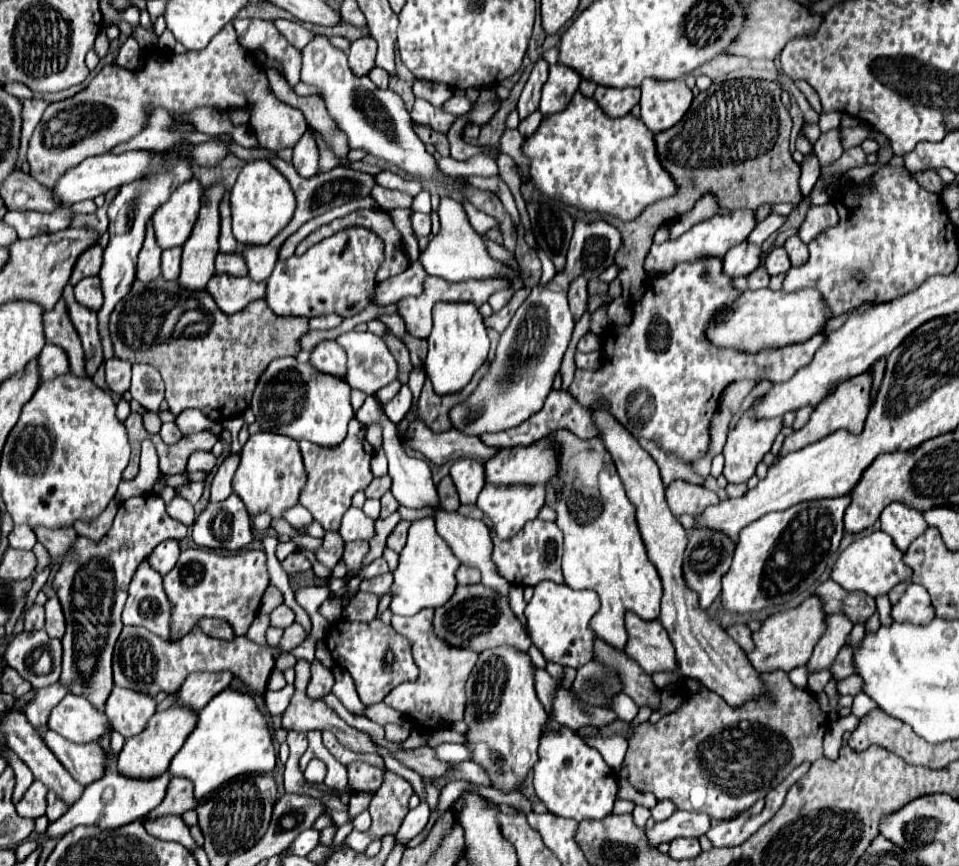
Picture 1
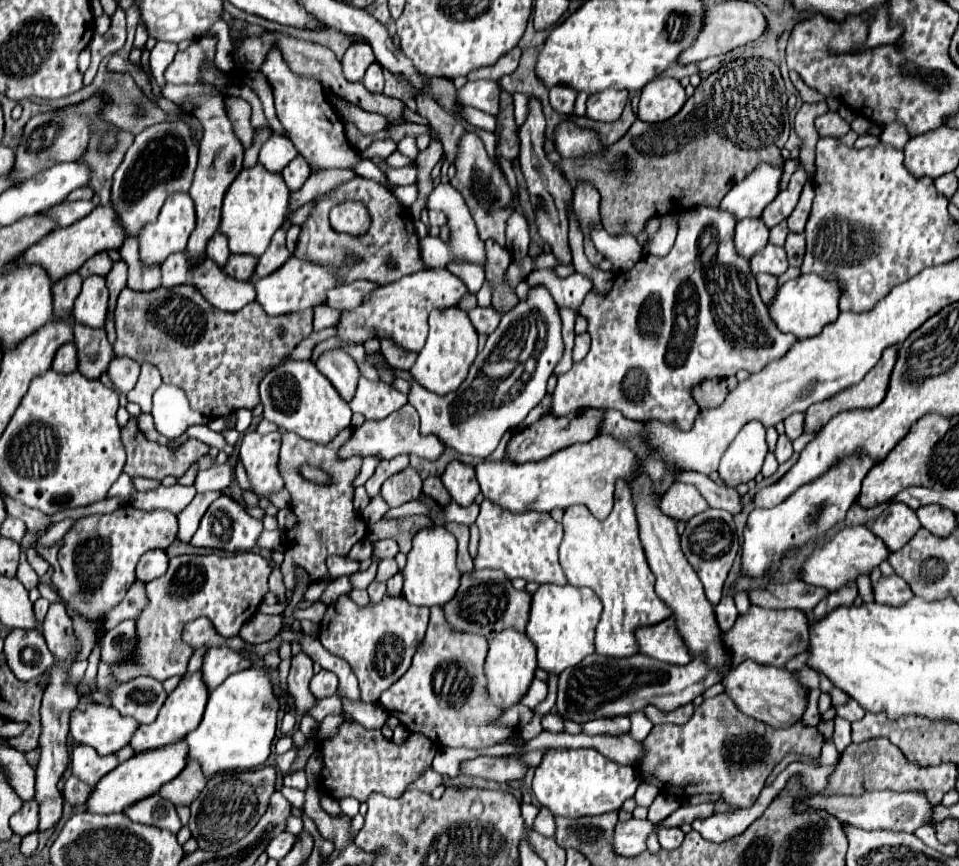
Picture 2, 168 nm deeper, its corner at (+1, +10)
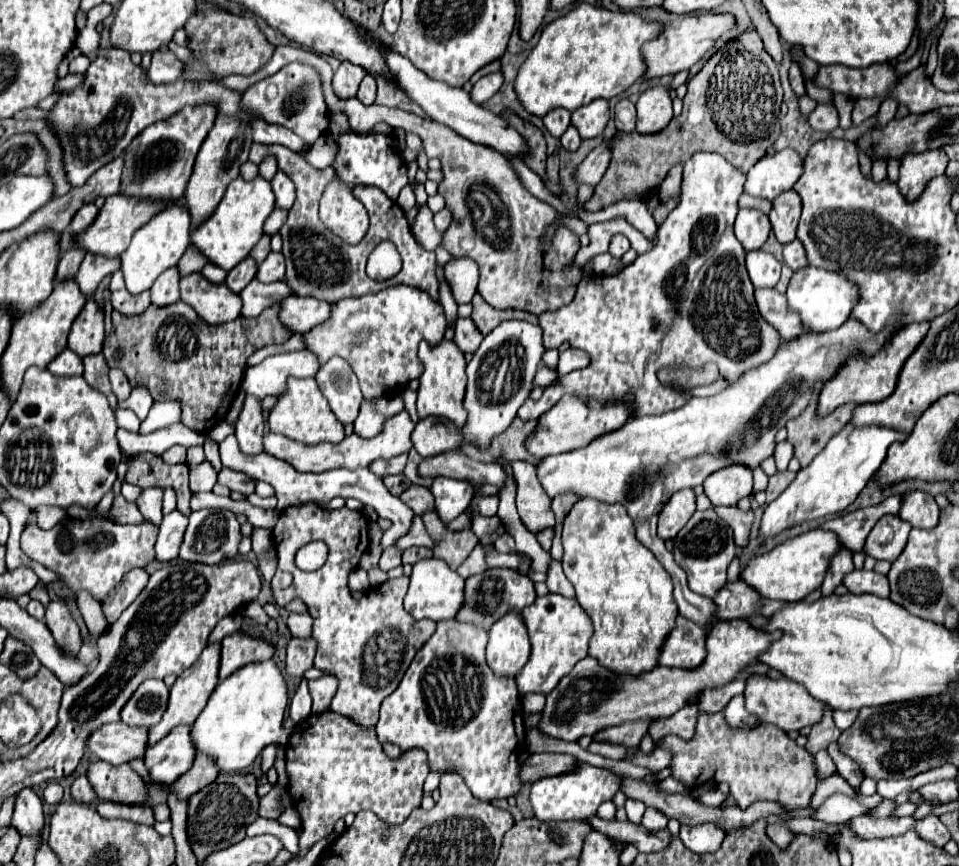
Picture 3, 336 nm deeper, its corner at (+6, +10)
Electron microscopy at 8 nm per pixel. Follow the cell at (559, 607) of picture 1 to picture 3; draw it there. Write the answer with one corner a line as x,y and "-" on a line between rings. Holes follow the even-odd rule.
561,595
537,597
535,603
523,609
523,619
531,639
531,655
525,667
515,675
517,691
521,697
529,693
549,695
559,681
575,667
575,663
587,657
587,643
591,639
591,621
579,607
577,599
561,599

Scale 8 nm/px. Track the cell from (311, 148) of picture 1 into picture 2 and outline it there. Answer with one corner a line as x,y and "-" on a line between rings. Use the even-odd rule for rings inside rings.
298,153
298,155
282,169
282,177
284,177
284,181
286,181
286,185
288,185
290,191
298,191
298,189
304,185
304,181
310,177
310,165
308,165
306,159

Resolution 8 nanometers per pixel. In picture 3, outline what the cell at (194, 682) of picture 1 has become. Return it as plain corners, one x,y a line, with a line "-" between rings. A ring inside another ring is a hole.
237,631
221,641
221,667
219,681
227,679
233,671
241,669
247,663
265,661
275,655
275,647
259,637
251,637
243,631

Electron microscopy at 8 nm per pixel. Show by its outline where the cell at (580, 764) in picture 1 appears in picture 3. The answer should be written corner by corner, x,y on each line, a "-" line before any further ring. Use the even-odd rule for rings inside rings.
579,763
573,773
539,779
531,785
531,805
535,817
541,821
573,821
593,817
597,807
603,801
611,801
611,797
619,791
619,777
607,769
593,767
587,763

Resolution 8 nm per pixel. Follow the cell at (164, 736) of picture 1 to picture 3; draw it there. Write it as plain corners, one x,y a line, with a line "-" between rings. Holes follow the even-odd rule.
211,643
203,649
201,657
191,665
191,669
183,671
175,685
171,687
171,697
169,697
169,707
161,719
159,725
149,729
149,745
153,745
155,741
161,741
165,735
171,733
171,729
179,727
179,725
193,725
195,719
199,717
199,713
203,711
209,695
213,693
215,685
219,683
219,657
221,657
221,643

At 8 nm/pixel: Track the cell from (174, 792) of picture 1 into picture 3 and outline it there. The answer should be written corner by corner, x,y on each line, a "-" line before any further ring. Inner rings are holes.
197,753
193,767
185,775
181,775
169,789
175,791
175,795
179,795
179,799
189,799
197,791
201,791
203,787
213,783
217,779
217,775
219,775
219,769
217,769
215,761
209,755

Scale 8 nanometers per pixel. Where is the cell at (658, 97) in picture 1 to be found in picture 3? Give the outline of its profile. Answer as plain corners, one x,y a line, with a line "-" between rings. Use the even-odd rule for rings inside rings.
661,85
641,93
637,101
637,133
653,135
663,131
673,119
673,105
669,91

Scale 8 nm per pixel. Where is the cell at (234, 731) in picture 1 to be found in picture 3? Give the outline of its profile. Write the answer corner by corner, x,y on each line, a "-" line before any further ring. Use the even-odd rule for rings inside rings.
273,659
241,667
215,687
203,713
193,723
195,747
211,755
221,771
243,771
267,745
288,743
293,730
283,727
287,699
285,677

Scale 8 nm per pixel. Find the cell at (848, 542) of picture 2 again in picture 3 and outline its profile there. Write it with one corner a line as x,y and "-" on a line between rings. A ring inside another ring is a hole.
813,529
807,533
801,533
793,539
787,539
785,543
777,545
775,549
753,557
747,567
741,571
739,579
747,583
751,589
755,589
763,599
777,599
777,601
801,601
805,599
813,589
821,587
823,575
827,571
827,563
831,561
831,555
839,549
839,541
835,533

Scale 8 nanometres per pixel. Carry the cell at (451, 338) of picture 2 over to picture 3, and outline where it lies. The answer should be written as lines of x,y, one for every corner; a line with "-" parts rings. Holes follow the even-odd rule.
441,341
437,347
429,347
427,343
419,343
419,361
423,363
425,371
419,377
419,391
417,391
417,413
419,419
425,417
441,417
457,425
461,429
467,421
467,411
463,409
463,397
465,397
465,357
463,353
453,345
453,341

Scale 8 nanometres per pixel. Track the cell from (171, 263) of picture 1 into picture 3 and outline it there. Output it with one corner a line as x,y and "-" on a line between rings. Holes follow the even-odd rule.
175,267
163,271
151,287
151,305
167,307
179,301
179,273

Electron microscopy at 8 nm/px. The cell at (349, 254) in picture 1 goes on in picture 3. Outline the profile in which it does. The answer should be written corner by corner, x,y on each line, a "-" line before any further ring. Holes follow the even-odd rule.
253,279
241,293
241,301
243,301
243,309
241,309
241,317
259,317
259,313
271,305
275,305
277,301
285,299
291,293
291,289
287,287
287,283
261,283
259,279

